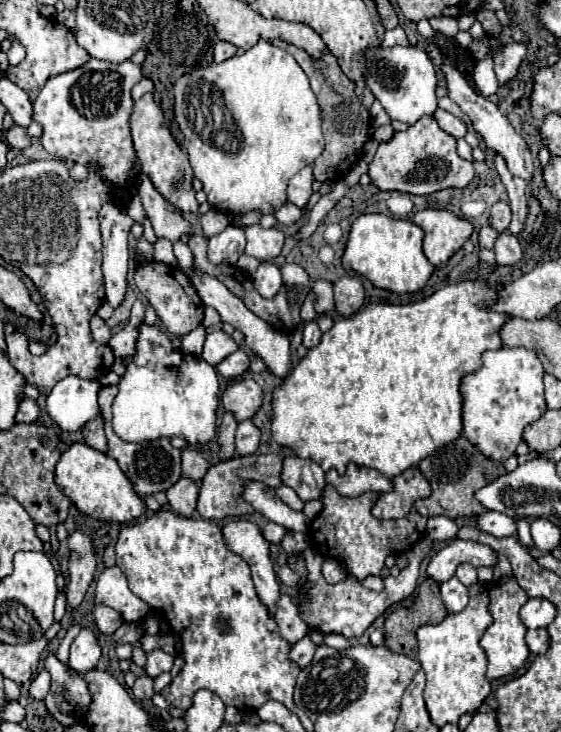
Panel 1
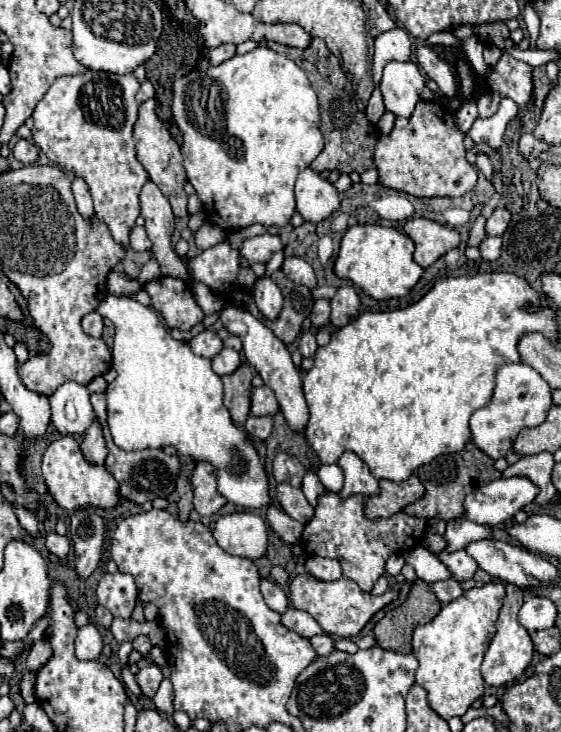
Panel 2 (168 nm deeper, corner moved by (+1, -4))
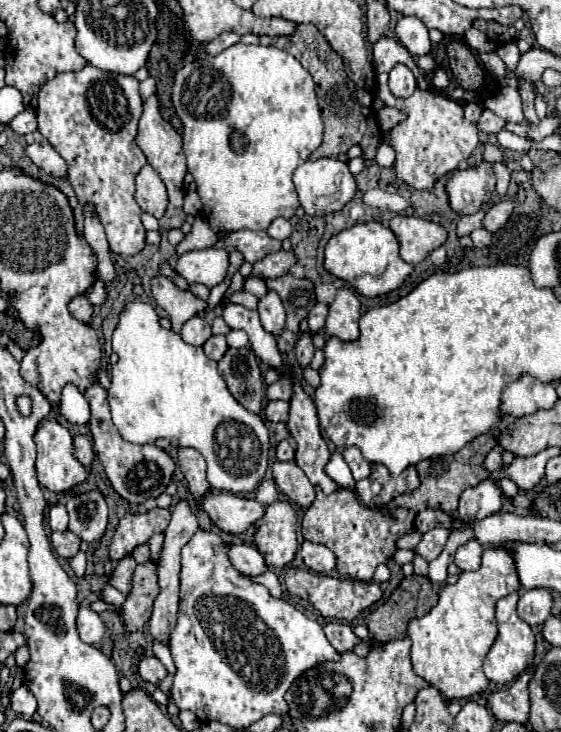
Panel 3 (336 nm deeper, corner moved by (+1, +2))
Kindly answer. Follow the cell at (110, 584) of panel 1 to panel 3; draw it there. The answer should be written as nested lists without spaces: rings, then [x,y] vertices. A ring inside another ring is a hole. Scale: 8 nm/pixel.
[[[126,556],[124,560],[120,560],[118,568],[114,570],[114,574],[110,576],[110,584],[116,586],[124,596],[128,596],[130,592],[130,580],[132,580],[132,572],[136,568],[136,562],[132,556]]]

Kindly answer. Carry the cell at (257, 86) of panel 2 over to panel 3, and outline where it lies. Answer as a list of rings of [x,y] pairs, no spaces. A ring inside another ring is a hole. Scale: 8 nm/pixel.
[[[242,42],[218,56],[194,60],[174,76],[172,102],[184,124],[184,154],[204,204],[204,218],[216,234],[234,230],[266,230],[278,218],[296,214],[300,202],[292,184],[294,170],[322,144],[322,118],[314,80],[288,52],[274,46],[246,46]]]

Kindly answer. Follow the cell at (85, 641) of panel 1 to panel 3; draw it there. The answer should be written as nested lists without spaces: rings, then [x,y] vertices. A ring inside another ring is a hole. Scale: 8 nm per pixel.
[[[82,606],[78,612],[78,634],[86,644],[96,644],[104,636],[104,624],[100,616],[88,606]]]

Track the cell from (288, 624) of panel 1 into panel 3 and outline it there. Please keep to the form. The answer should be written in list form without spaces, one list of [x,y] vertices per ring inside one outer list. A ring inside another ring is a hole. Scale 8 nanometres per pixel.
[[[226,544],[228,550],[228,558],[232,562],[232,566],[236,566],[238,572],[246,574],[246,576],[256,576],[266,572],[266,564],[262,554],[248,544]]]

